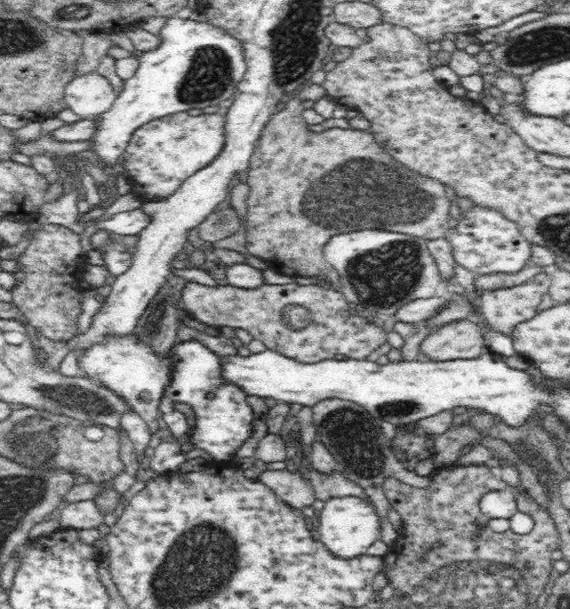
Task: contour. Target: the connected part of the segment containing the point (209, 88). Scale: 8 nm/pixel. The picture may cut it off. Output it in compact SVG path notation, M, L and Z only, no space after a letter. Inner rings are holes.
M167 17L159 32L160 44L136 56L139 65L111 109L100 115L100 126L92 137L94 152L104 166L116 164L131 140L132 130L148 122L190 109L203 109L230 99L247 70L243 42L209 22Z

